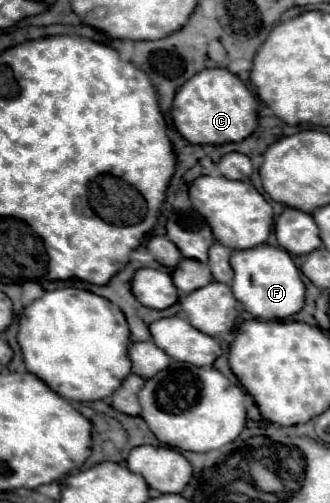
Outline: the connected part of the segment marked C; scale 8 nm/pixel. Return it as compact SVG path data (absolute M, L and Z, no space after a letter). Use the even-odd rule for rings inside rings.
M205 68L189 78L175 94L171 116L179 134L191 144L241 142L257 128L257 98L229 70Z

